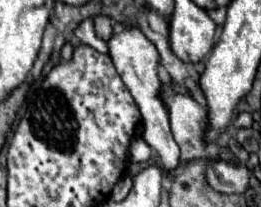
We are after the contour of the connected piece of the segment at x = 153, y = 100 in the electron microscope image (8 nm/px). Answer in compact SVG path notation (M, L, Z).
M127 27L123 33L113 35L109 41L109 57L113 61L113 65L117 65L117 73L121 75L125 87L131 91L141 117L143 117L143 139L151 145L153 153L159 157L159 165L167 171L175 169L179 165L179 147L171 135L169 129L169 119L167 119L167 107L163 107L163 99L161 99L161 77L159 77L159 53L155 49L155 45L135 27Z

